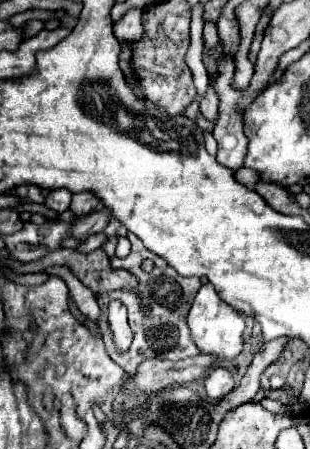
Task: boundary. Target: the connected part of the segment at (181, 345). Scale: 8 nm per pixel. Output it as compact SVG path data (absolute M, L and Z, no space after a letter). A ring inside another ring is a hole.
M127 234L127 238L131 242L131 254L127 258L111 258L111 264L113 264L113 270L127 270L127 272L131 272L137 278L139 286L137 286L137 290L109 290L109 292L97 296L97 304L101 308L101 316L97 318L97 324L99 324L99 330L103 334L107 354L127 374L133 374L137 370L137 366L145 358L185 360L185 358L197 356L199 350L193 344L191 334L189 334L187 312L191 308L191 302L193 302L197 290L201 288L201 280L199 278L183 278L183 276L179 276L173 268L169 268L169 264L163 258L151 254L143 246L143 242L137 240L135 234ZM143 260L151 260L155 264L155 268L151 272L145 272L141 268ZM157 266L161 266L161 268L157 268ZM111 300L121 300L127 306L127 312L129 312L129 326L131 326L135 338L133 338L133 344L131 344L127 354L117 354L115 344L113 344L113 334L109 330L109 324L107 324L107 304ZM143 308L149 308L149 312L143 312Z

